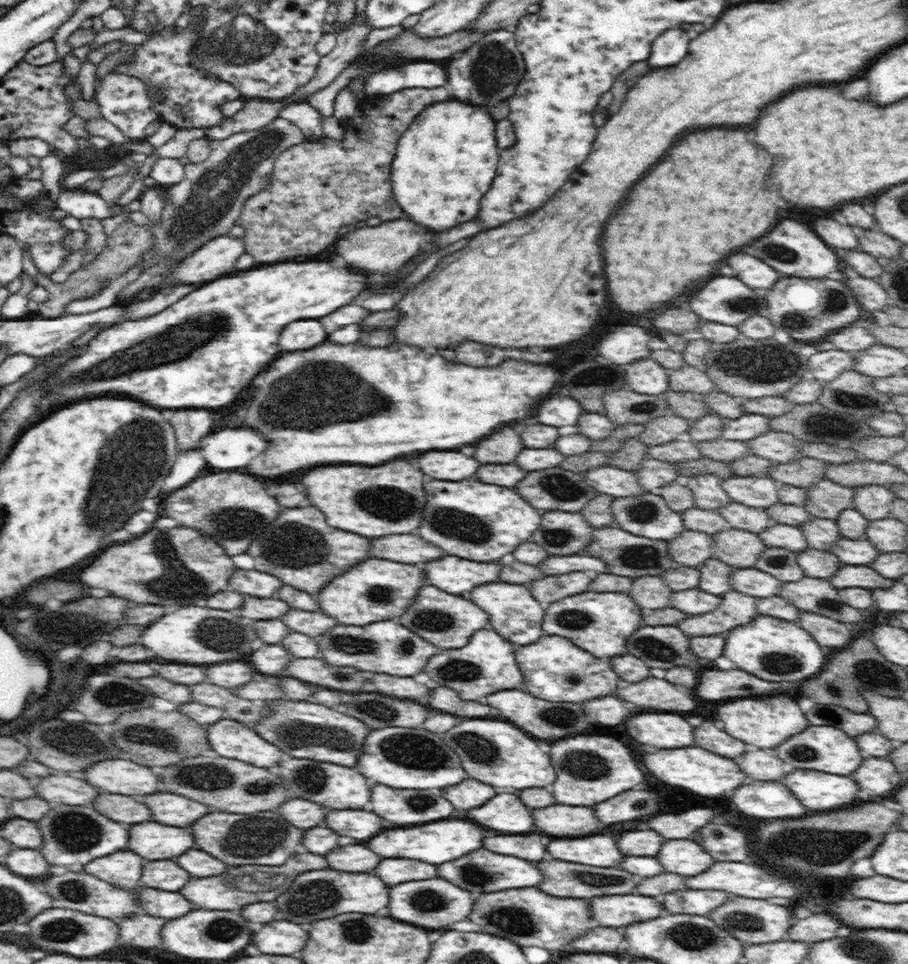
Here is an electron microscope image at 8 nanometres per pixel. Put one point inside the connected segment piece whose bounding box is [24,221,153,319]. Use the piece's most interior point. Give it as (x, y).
(124, 247)

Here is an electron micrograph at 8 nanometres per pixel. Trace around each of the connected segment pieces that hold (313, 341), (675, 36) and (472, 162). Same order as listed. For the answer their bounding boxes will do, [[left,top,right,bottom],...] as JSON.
[[279,320,326,352],[648,29,688,70],[391,100,500,232]]

